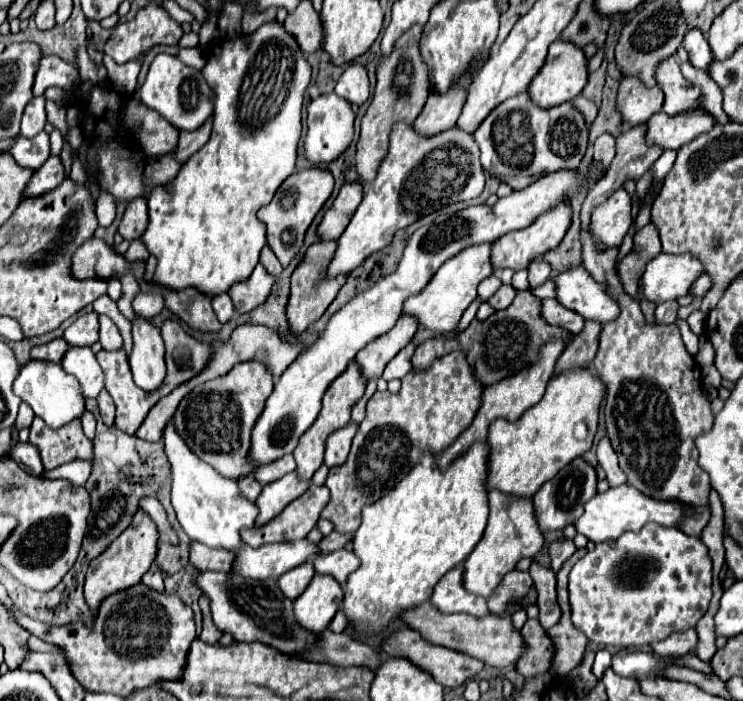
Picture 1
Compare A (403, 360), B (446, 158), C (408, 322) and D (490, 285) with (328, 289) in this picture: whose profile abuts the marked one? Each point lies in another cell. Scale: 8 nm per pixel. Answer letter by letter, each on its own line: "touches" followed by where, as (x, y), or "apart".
A: apart
B: touches (330, 262)
C: apart
D: apart

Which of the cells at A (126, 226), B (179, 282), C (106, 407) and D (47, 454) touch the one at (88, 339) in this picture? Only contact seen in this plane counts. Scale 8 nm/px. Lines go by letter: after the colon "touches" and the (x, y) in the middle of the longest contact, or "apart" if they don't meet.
A: apart
B: apart
C: apart
D: apart

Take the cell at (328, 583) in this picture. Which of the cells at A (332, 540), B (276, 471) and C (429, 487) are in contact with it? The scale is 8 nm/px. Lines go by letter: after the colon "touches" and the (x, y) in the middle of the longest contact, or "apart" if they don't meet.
A: apart
B: apart
C: touches (342, 597)

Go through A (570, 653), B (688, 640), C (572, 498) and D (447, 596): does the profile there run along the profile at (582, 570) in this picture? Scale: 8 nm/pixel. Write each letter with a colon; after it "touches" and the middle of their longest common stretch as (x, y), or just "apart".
A: touches (569, 602)
B: touches (671, 634)
C: apart
D: apart

